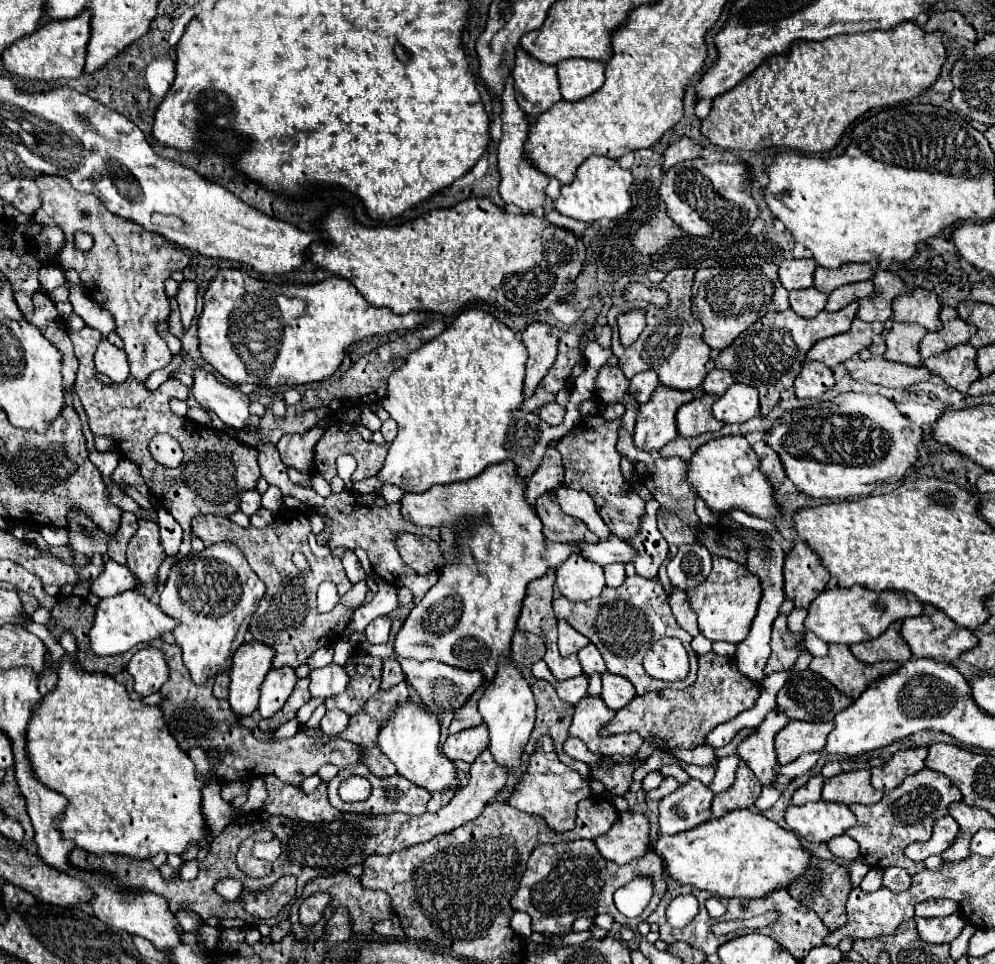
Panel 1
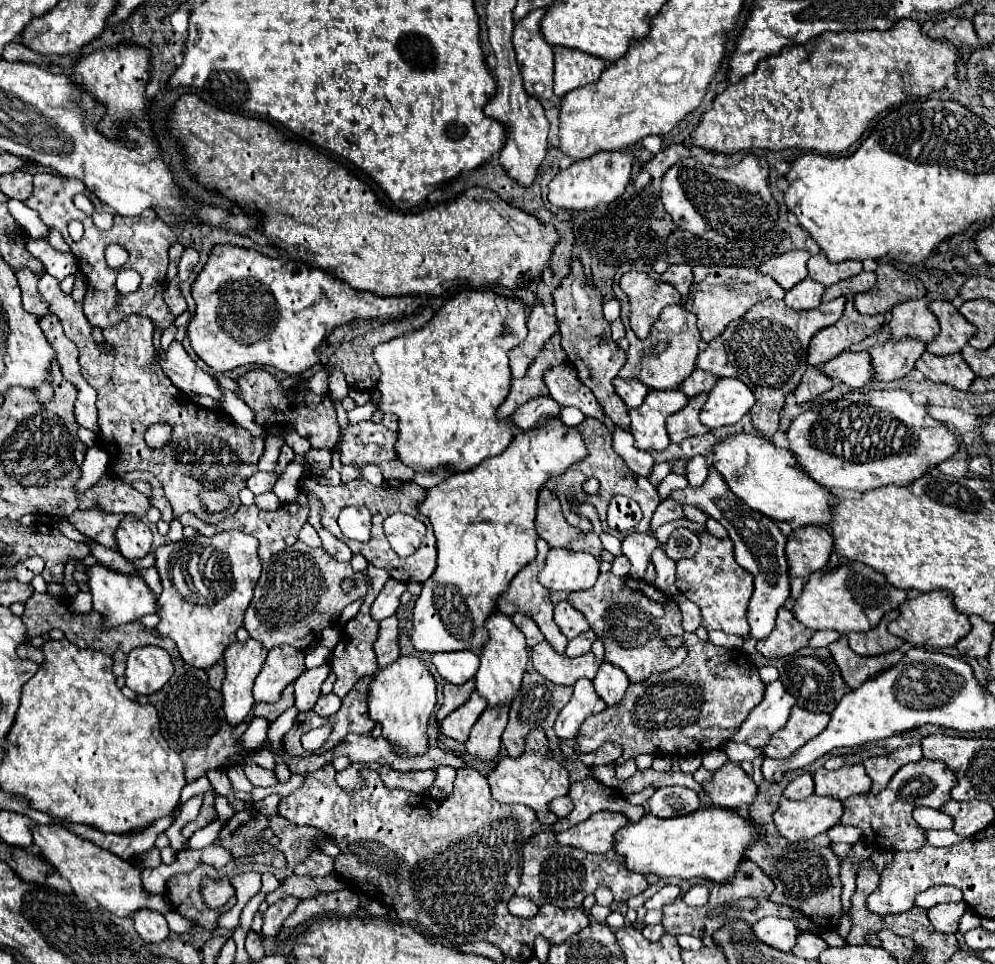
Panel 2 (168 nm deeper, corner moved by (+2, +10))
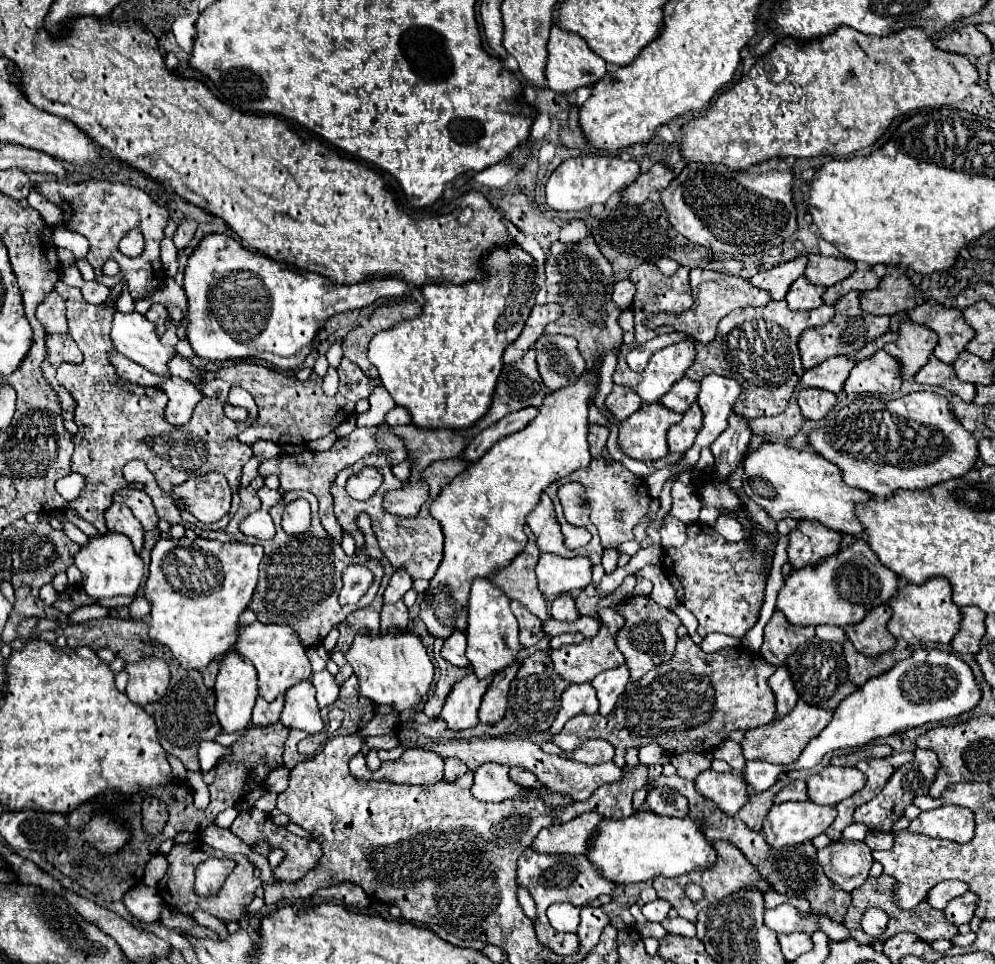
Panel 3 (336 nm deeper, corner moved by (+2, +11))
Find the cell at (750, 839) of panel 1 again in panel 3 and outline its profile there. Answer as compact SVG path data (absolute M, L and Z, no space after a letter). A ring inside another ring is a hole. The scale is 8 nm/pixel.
M635 812L625 820L605 820L587 850L587 858L607 880L617 884L647 882L657 876L675 878L691 870L705 870L717 862L715 846L707 840L703 826L691 816L673 818L655 812Z

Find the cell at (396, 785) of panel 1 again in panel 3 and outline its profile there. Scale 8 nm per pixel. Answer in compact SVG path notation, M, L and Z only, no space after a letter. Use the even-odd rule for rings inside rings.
M409 748L403 752L399 760L387 760L377 770L371 770L365 762L365 756L359 752L351 758L349 770L357 778L429 786L443 778L443 758L421 748Z

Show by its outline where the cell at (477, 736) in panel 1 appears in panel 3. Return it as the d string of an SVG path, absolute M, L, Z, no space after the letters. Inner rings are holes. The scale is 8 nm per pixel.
M469 674L465 680L457 682L453 686L451 694L447 696L447 702L441 710L441 718L447 722L449 730L467 730L477 726L477 710L481 704L483 694L487 692L491 680L477 680L473 674Z

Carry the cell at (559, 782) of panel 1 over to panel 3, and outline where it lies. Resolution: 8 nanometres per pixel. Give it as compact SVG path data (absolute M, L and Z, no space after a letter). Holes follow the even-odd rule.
M485 762L475 770L473 796L481 802L503 802L507 798L521 798L527 792L527 788L511 780L509 766Z

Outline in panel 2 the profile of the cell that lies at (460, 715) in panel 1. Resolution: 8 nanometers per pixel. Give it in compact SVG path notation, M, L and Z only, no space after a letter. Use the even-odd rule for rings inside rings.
M471 679L471 681L465 681L463 685L445 685L443 687L443 695L445 695L445 701L443 701L443 705L439 707L439 711L435 713L435 717L437 717L437 721L443 721L451 711L455 711L459 705L463 705L467 699L469 699L469 695L471 695L471 691L475 689L475 681Z

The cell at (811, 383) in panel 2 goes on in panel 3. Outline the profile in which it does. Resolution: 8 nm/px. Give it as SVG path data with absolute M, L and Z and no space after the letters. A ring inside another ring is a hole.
M803 388L797 396L799 408L805 418L811 420L821 420L835 404L837 396L827 390L817 390L817 388Z

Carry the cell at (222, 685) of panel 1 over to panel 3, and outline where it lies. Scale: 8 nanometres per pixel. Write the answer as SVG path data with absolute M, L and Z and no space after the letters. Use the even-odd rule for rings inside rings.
M213 660L213 662L211 662L205 670L203 670L203 680L205 680L205 686L213 688L217 674L219 674L219 662L215 662L215 660Z

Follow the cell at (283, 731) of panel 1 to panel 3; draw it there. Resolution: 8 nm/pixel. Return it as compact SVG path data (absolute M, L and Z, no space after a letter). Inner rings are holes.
M201 742L199 744L199 762L201 762L201 772L209 772L215 764L217 758L229 754L231 748L229 746L221 746L217 742Z

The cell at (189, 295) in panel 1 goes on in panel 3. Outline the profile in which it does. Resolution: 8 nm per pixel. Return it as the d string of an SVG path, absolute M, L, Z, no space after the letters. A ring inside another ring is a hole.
M185 218L181 224L179 224L179 228L177 228L177 234L173 236L173 242L175 242L175 246L179 248L179 250L183 250L183 248L187 248L187 244L193 240L193 236L195 236L195 230L197 230L197 222L195 220L189 220L189 218Z

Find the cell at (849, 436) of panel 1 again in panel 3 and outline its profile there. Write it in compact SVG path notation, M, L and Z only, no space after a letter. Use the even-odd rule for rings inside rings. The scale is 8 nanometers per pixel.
M911 392L895 400L859 394L837 412L835 426L827 424L815 428L807 434L807 440L817 454L841 468L841 478L847 486L871 492L879 498L887 498L895 490L925 490L943 480L963 476L979 458L973 434L951 416L949 402L935 392Z

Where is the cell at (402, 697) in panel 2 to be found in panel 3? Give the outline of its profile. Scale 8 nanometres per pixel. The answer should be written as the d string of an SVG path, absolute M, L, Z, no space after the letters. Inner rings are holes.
M361 630L347 652L347 660L359 678L361 696L369 698L377 706L391 706L397 714L417 708L423 696L427 696L435 674L425 646L415 634L407 630L403 634L383 634L375 638Z

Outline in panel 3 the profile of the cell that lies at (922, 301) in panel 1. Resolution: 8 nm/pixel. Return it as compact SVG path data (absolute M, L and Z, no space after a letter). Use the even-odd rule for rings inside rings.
M903 316L899 322L899 340L891 342L889 346L883 346L883 350L899 358L903 378L911 378L921 366L925 366L935 346L937 334L931 328L911 322L907 316Z

